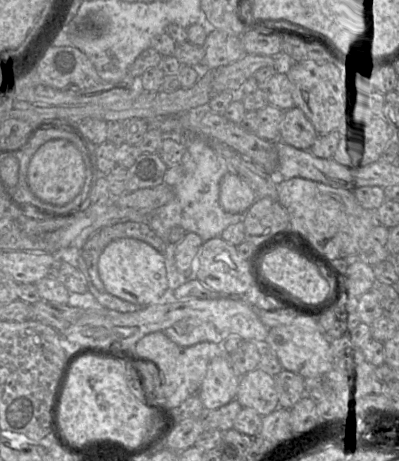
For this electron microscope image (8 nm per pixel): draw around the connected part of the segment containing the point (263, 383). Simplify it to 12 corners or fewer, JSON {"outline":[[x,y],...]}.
{"outline":[[240,378],[236,399],[261,416],[279,407],[275,378]]}

